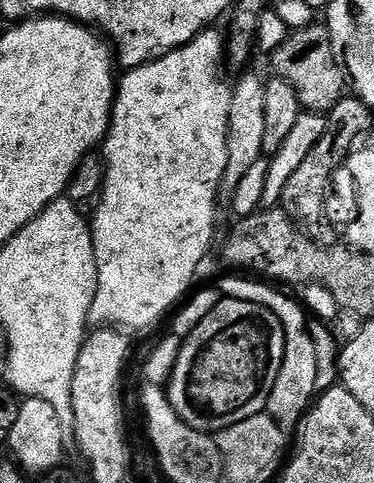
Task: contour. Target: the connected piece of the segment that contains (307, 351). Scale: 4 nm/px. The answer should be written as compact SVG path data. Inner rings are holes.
M241 275L238 281L233 277L225 277L221 282L216 282L215 288L221 292L222 298L243 299L247 303L260 303L260 305L270 306L273 314L283 323L283 327L285 328L285 344L291 350L291 360L279 375L277 386L273 388L273 394L269 396L267 412L277 421L282 429L286 431L296 430L295 417L301 417L299 415L299 409L304 409L306 412L309 411L315 397L315 392L318 390L320 380L320 364L314 361L312 339L308 337L308 332L305 329L305 319L301 317L301 313L306 308L305 305L300 300L292 301L287 294L280 293L277 290L280 288L276 284L266 283L264 280L254 279L249 275ZM293 371L301 373L301 387L303 387L303 371L305 371L305 381L307 381L307 389L301 393L299 403L287 401L287 399L291 399L291 393L293 393L293 391L287 391L287 389L291 389L291 383L293 383L291 379L287 379L287 375L291 375Z

